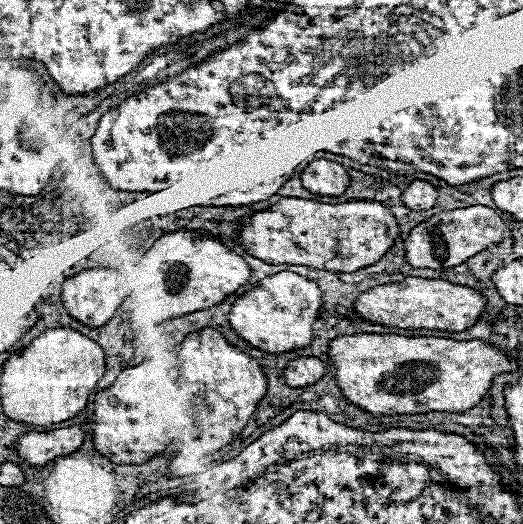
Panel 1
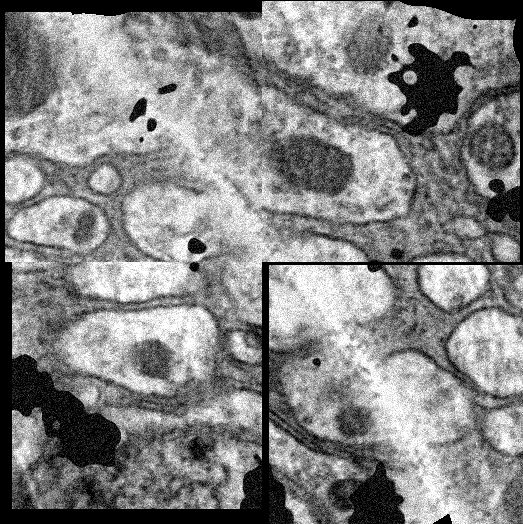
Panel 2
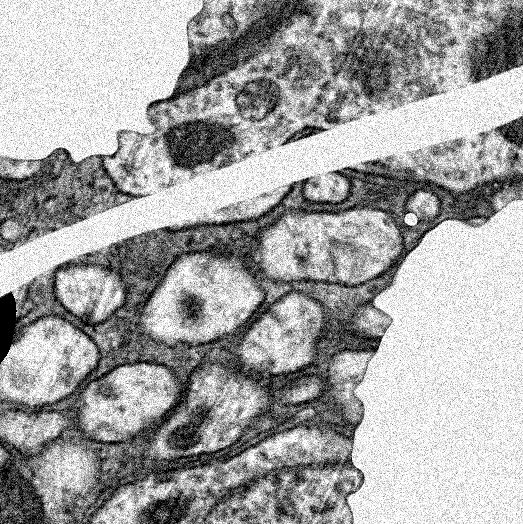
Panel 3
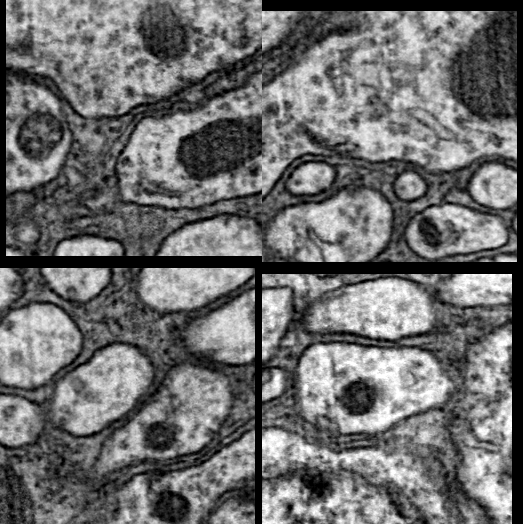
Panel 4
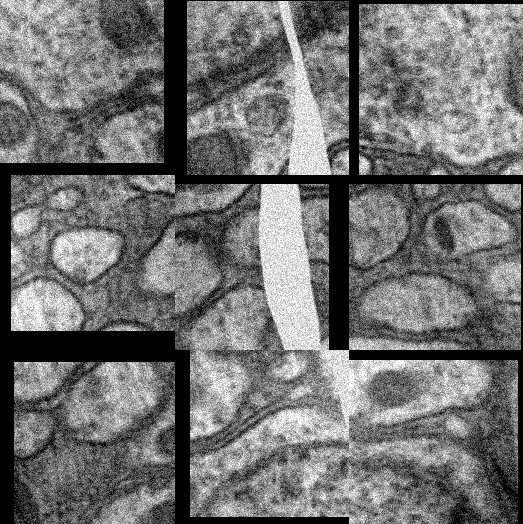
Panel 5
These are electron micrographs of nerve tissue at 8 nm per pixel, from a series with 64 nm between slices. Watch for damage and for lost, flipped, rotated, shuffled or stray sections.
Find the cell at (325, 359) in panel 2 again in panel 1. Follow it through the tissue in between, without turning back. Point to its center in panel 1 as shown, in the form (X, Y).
(220, 387)

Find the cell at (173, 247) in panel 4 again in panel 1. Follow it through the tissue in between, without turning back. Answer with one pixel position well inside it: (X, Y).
(186, 270)

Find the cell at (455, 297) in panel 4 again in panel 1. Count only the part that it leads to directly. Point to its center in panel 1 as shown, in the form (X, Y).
(521, 283)

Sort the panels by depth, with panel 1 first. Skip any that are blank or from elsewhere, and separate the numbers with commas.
1, 3, 5, 2, 4

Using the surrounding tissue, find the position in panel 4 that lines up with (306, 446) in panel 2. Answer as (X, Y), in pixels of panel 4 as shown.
(210, 457)

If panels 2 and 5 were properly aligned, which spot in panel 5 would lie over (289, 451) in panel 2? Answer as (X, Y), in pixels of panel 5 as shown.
(241, 451)

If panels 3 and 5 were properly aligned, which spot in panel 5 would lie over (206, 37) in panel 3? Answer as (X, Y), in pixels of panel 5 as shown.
(215, 51)

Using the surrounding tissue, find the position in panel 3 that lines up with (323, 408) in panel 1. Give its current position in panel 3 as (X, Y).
(326, 420)

